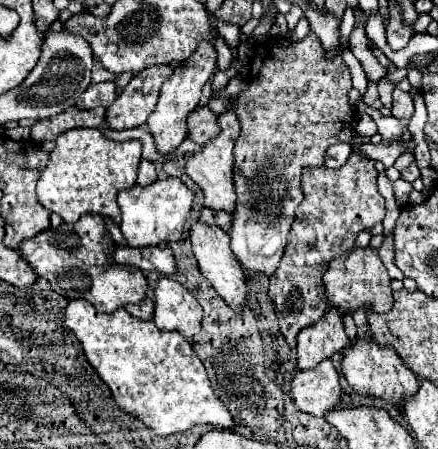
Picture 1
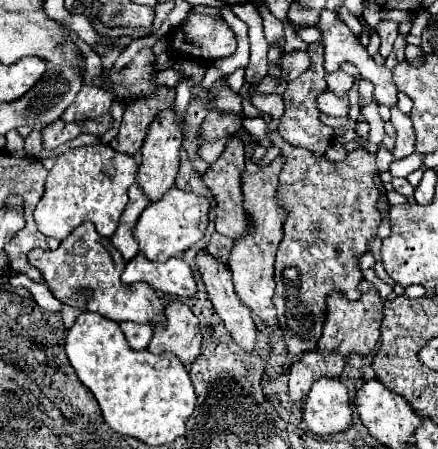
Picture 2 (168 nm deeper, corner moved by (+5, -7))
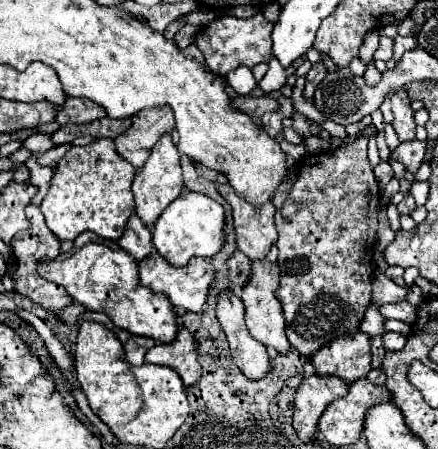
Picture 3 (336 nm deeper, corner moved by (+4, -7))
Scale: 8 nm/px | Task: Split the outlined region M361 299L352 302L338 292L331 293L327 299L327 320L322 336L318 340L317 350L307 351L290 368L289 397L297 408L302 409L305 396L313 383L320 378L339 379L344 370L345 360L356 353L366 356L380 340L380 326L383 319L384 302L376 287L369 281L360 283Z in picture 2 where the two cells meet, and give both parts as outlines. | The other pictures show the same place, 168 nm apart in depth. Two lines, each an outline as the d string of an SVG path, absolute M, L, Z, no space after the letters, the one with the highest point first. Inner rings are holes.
M369 281L360 283L361 299L352 302L338 292L331 293L327 299L327 320L322 336L318 340L317 351L321 354L336 352L344 359L352 353L366 356L380 340L380 326L383 319L384 302L376 287Z
M315 350L301 355L290 368L288 387L292 403L302 409L313 383L324 377L339 379L344 366L344 357L336 352L321 354Z

